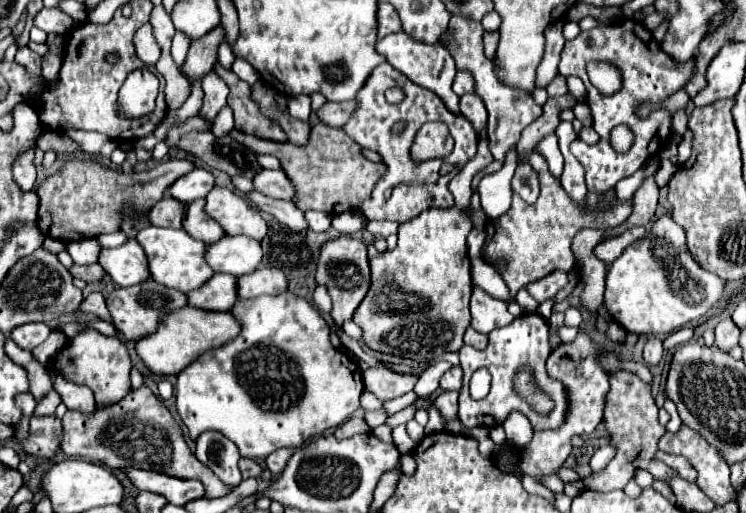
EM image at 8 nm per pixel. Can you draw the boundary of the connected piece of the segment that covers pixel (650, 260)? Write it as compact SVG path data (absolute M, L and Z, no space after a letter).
M662 215L654 221L650 233L626 247L608 267L604 305L614 321L630 333L666 335L706 315L720 299L722 289L724 281L720 277L698 269L694 263L686 249L684 229L670 215Z

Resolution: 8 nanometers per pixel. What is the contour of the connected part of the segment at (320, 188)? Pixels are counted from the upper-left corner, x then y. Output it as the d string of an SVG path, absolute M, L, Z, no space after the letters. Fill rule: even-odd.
M318 123L312 127L310 139L304 147L292 145L288 141L286 143L264 141L264 139L246 135L238 129L234 129L230 137L240 141L248 149L252 149L254 153L268 153L268 155L278 157L282 171L290 177L290 181L296 189L294 203L304 213L310 209L316 209L316 211L324 211L324 213L332 215L332 213L358 209L358 203L362 199L370 197L374 183L384 173L382 171L384 165L364 159L360 155L360 147L342 129L334 129L334 127L328 127L324 123Z

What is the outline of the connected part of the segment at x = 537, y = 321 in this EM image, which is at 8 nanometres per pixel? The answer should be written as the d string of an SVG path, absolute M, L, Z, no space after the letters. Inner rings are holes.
M524 315L524 317L516 317L510 325L502 327L502 329L494 329L494 333L488 335L490 341L488 341L488 347L478 351L470 345L464 345L458 353L460 353L460 365L464 369L464 385L462 385L462 391L460 391L460 421L462 425L466 427L494 427L494 425L500 425L508 413L512 409L518 409L522 411L534 429L554 429L558 427L562 421L564 421L564 413L566 413L566 393L564 393L564 387L558 383L558 381L552 381L548 379L546 375L546 369L544 369L544 363L548 359L548 353L550 353L550 345L548 345L548 323L540 317L540 315ZM520 365L530 365L530 369L534 369L534 383L538 385L538 389L542 389L542 393L546 393L552 403L554 403L554 409L542 417L540 413L534 413L534 409L530 409L530 405L526 405L526 401L522 401L522 397L518 397L518 393L514 393L514 373L518 373ZM480 367L488 369L490 377L492 377L492 385L490 385L490 393L476 401L470 397L470 391L468 391L468 385L470 385L470 377L474 371L478 371Z

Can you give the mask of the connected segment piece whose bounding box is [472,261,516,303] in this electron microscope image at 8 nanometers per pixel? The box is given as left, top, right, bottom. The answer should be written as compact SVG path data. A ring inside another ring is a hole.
M472 261L472 283L478 287L482 287L486 293L506 301L506 303L514 303L516 299L510 295L510 289L506 289L506 283L502 281L502 275L496 273L490 263L486 261Z

